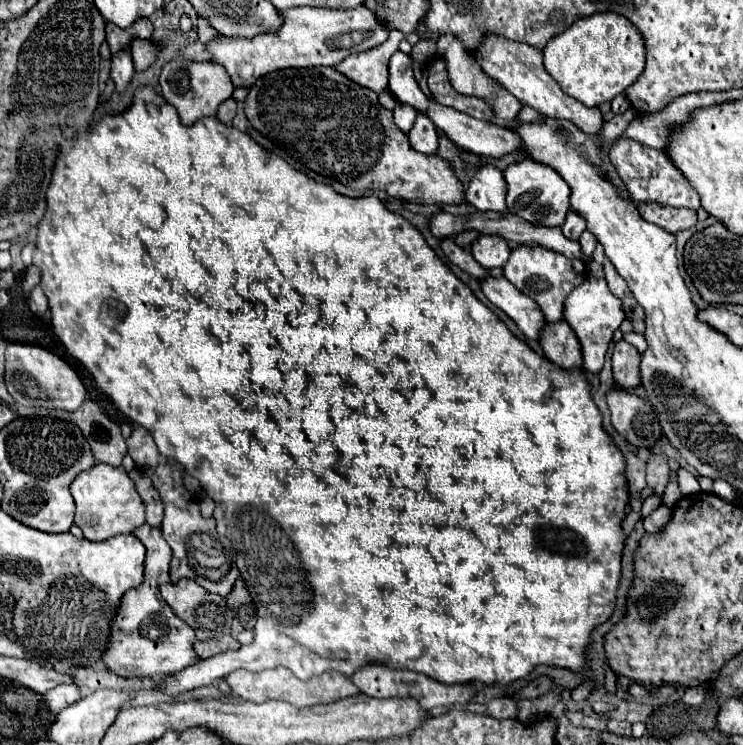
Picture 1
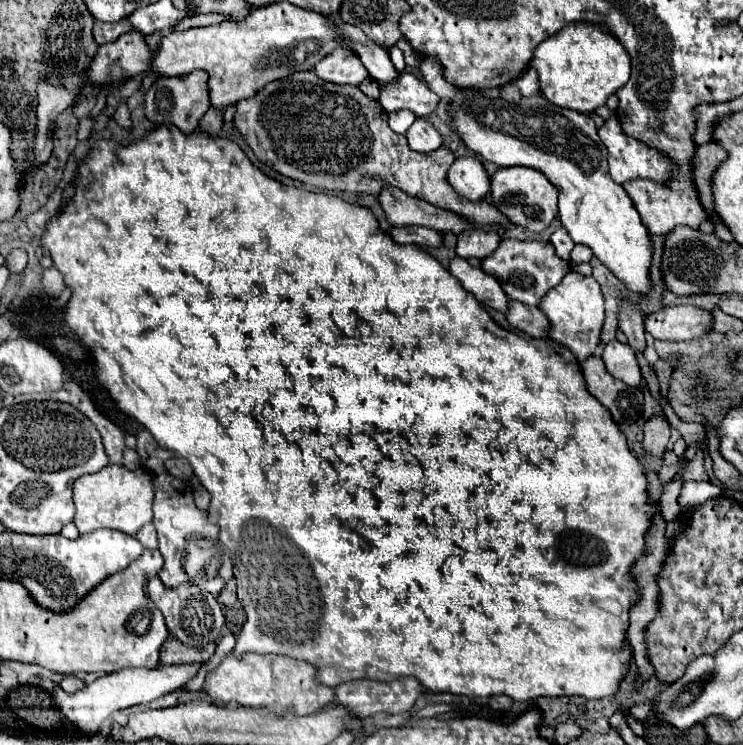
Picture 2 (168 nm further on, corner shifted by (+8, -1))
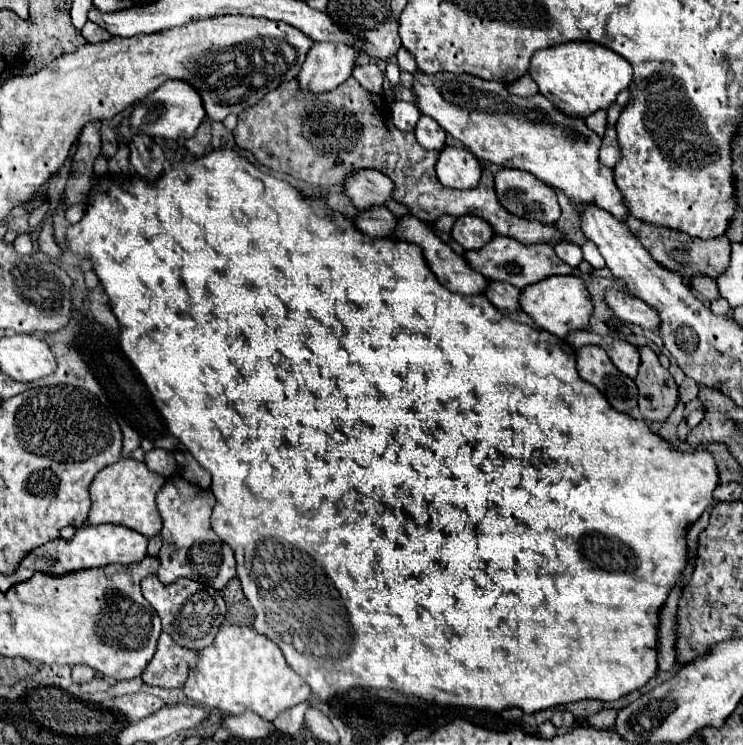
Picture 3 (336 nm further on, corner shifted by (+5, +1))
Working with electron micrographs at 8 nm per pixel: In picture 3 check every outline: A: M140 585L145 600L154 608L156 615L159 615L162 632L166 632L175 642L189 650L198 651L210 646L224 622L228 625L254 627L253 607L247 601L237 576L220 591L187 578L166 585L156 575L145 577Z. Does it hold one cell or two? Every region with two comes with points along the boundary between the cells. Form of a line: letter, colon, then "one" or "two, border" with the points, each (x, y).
A: two, border (220, 591), (220, 596), (225, 604), (225, 621)

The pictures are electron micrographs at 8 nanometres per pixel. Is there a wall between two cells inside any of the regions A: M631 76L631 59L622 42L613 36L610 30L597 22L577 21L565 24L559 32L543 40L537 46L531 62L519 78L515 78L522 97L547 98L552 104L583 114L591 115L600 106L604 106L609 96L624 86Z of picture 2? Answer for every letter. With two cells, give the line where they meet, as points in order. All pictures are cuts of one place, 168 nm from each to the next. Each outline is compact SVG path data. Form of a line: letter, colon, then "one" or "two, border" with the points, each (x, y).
A: two, border (529, 65), (537, 73), (539, 91), (542, 95)

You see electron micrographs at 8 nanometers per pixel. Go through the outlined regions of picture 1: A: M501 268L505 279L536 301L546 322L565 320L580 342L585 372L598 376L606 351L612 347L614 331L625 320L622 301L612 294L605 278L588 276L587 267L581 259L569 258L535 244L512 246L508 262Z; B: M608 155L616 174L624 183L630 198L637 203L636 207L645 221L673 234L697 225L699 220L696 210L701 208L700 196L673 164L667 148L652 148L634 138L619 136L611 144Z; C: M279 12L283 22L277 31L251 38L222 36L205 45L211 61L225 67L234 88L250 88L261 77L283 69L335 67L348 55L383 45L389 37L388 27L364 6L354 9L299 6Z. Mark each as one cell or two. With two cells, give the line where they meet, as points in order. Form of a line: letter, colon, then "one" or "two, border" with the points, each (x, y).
A: two, border (587, 275), (564, 299), (563, 319)
B: two, border (637, 204), (654, 201), (670, 207), (687, 207), (695, 210)
C: one

